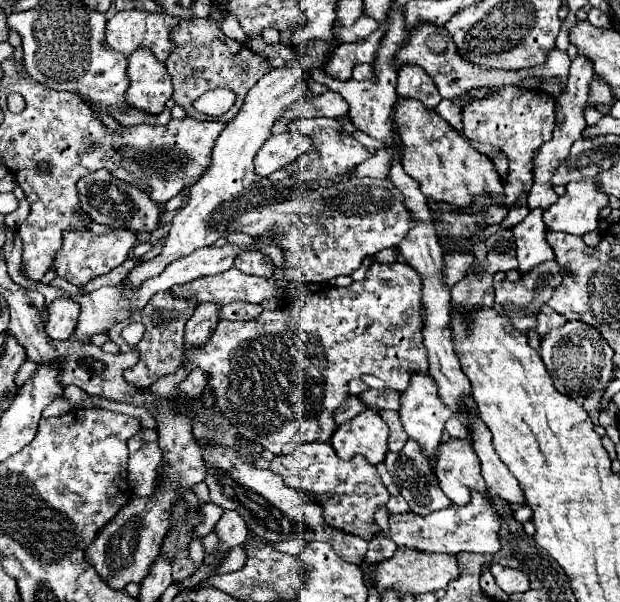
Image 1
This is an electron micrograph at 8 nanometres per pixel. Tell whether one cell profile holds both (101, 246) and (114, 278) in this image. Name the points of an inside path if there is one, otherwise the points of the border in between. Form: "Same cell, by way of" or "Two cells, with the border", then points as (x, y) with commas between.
Two cells, with the border (80, 287), (96, 276), (111, 272), (128, 258)

